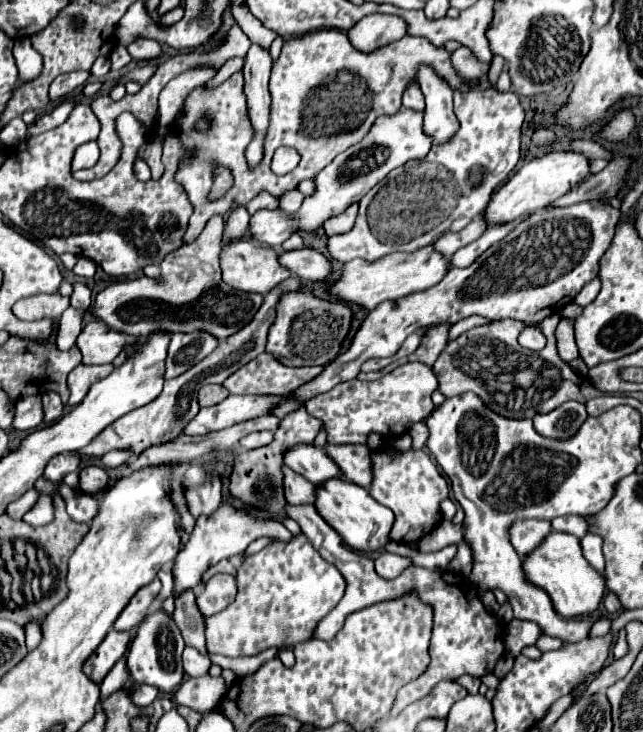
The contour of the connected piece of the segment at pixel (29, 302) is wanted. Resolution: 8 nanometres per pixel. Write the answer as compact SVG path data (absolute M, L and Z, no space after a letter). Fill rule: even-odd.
M35 295L15 303L13 313L25 321L35 321L43 317L53 319L53 317L61 317L61 313L69 307L69 303L71 299L63 295Z

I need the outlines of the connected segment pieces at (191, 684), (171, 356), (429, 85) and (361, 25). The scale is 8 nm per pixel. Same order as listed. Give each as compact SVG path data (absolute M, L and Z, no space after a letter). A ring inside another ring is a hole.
M205 675L197 679L185 679L179 685L179 689L171 695L171 701L175 705L187 705L193 711L207 713L221 703L223 695L225 695L223 677Z
M175 333L169 343L163 379L179 377L199 361L203 361L217 347L217 339L209 333Z
M419 65L417 79L425 95L425 133L433 137L433 143L445 143L457 131L453 87L431 65Z
M369 15L363 17L353 29L349 29L347 35L355 49L373 51L405 37L407 23L395 15Z

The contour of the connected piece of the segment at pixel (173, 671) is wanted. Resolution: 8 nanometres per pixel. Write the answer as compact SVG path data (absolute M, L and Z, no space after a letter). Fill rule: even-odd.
M155 609L137 627L137 633L129 645L127 665L133 681L155 685L161 693L173 693L173 689L177 689L177 685L183 681L183 665L181 665L183 647L185 643L173 617L167 615L163 609Z

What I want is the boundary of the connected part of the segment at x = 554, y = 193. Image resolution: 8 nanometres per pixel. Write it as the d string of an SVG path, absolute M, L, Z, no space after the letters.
M571 151L545 153L543 157L525 163L517 173L513 173L513 177L499 191L493 193L489 205L483 211L483 221L487 227L503 225L519 217L531 215L539 209L545 209L553 201L557 201L557 197L565 195L569 189L581 183L587 177L587 173L589 173L589 161L579 153L571 153Z

